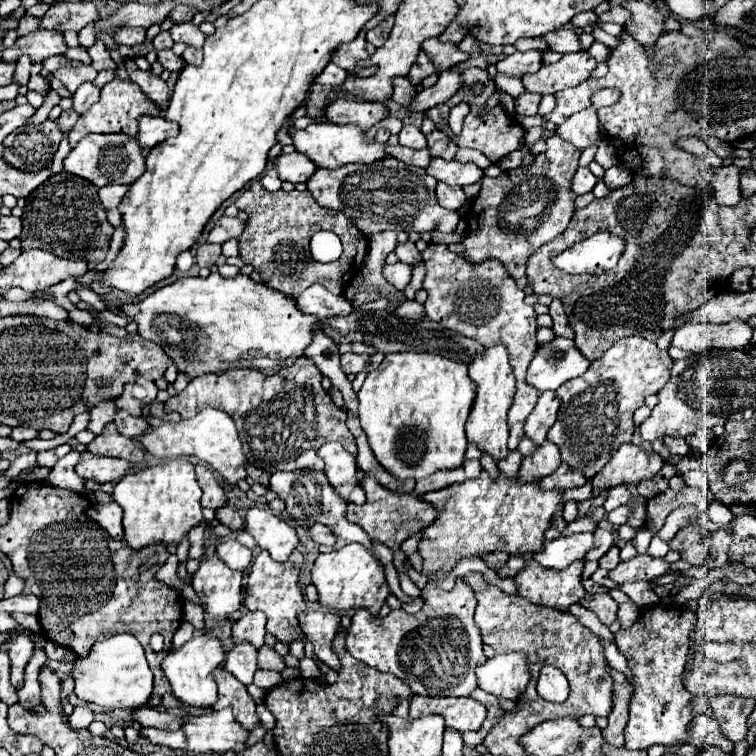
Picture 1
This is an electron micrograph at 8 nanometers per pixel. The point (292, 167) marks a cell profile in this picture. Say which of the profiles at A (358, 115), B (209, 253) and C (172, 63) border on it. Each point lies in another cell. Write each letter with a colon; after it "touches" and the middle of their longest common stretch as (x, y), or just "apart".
A: apart
B: apart
C: apart

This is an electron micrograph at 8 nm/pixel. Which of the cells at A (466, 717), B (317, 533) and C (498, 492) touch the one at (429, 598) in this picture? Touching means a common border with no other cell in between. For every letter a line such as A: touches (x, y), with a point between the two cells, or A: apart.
A: touches (441, 696)
B: apart
C: touches (443, 569)

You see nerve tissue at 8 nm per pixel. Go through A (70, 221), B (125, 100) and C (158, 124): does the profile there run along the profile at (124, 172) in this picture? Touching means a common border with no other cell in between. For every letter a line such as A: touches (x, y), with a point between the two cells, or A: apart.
A: touches (77, 175)
B: touches (105, 133)
C: touches (138, 141)

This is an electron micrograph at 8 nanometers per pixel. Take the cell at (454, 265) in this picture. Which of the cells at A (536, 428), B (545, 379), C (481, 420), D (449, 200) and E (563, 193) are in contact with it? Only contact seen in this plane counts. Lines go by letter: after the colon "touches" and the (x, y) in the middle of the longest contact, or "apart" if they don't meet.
A: touches (529, 414)
B: touches (526, 371)
C: touches (515, 385)
D: apart
E: touches (495, 261)

